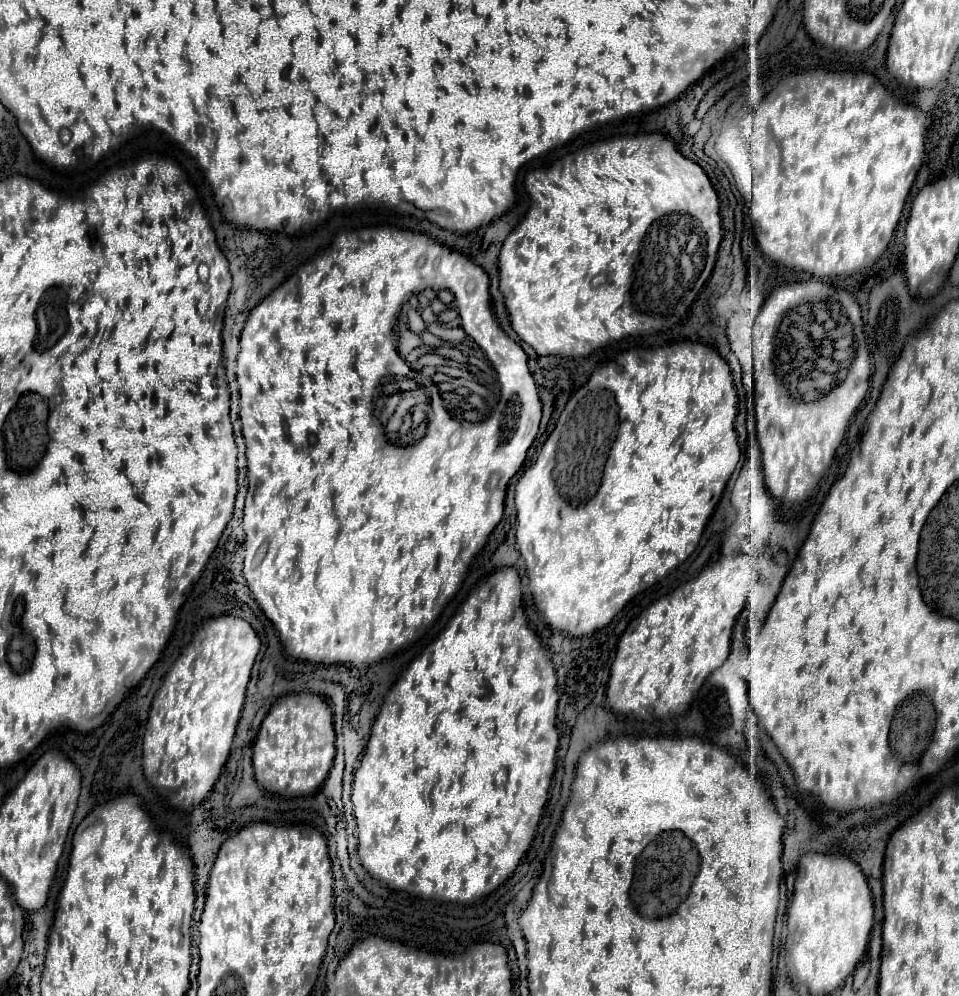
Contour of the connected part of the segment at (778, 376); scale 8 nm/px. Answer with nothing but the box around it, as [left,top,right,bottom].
[754,279,870,503]

